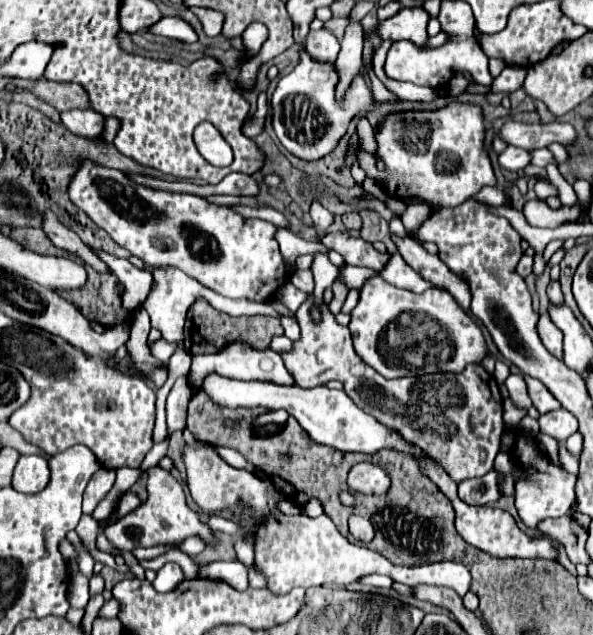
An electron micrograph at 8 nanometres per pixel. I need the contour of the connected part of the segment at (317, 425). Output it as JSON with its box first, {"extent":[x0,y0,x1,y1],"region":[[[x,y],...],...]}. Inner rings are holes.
{"extent":[202,374,422,460],"region":[[[210,374],[202,388],[206,394],[220,406],[226,408],[254,408],[254,406],[266,406],[270,410],[288,410],[290,416],[298,420],[298,424],[310,434],[312,440],[338,448],[342,452],[364,452],[374,454],[382,448],[394,448],[406,454],[412,454],[418,460],[418,454],[422,452],[418,446],[406,442],[398,432],[388,430],[382,426],[376,418],[360,410],[344,390],[329,389],[325,385],[310,389],[302,389],[300,386],[272,386],[270,382],[240,382],[230,378],[220,378]],[[316,432],[322,432],[322,436],[316,436]]]}

